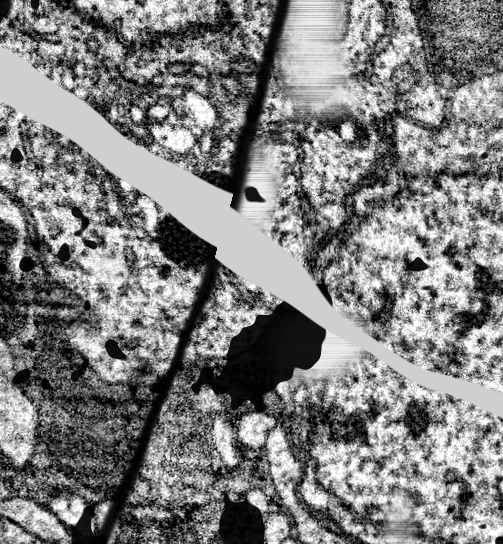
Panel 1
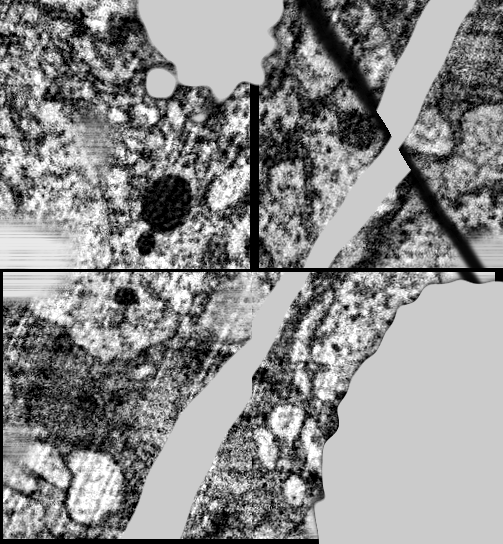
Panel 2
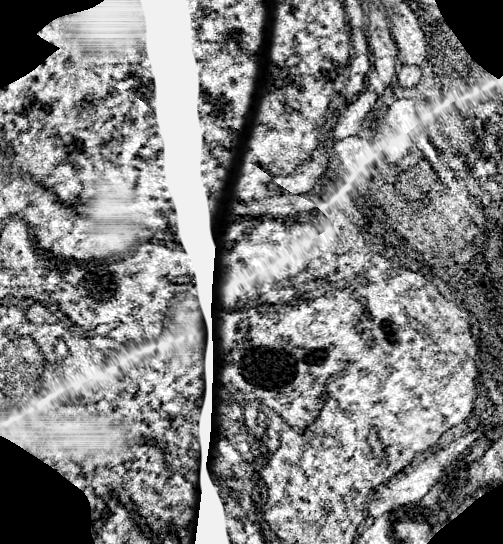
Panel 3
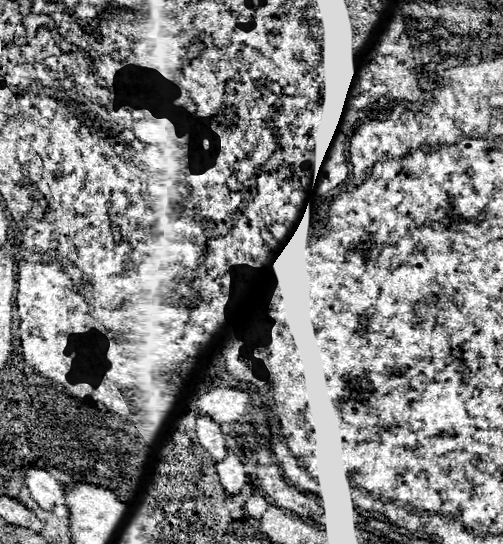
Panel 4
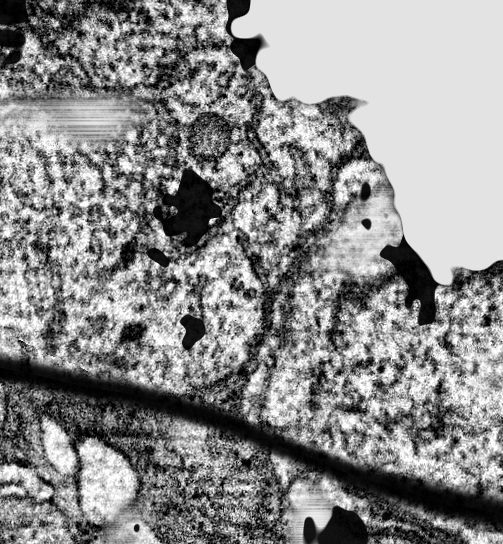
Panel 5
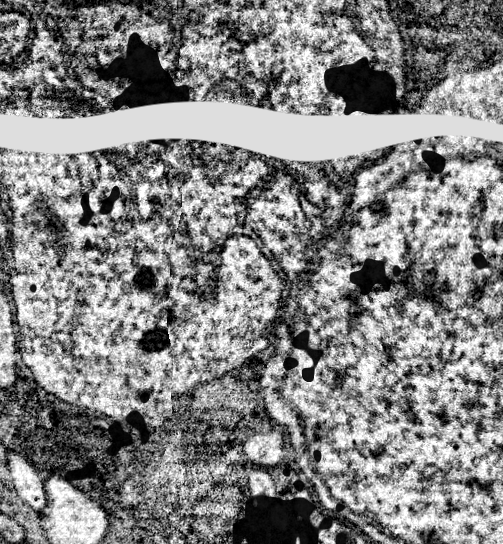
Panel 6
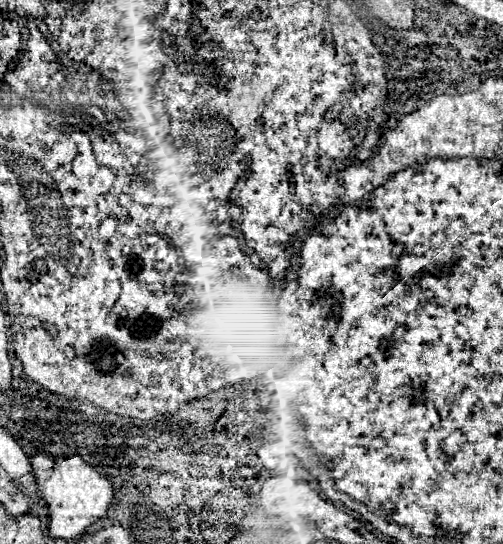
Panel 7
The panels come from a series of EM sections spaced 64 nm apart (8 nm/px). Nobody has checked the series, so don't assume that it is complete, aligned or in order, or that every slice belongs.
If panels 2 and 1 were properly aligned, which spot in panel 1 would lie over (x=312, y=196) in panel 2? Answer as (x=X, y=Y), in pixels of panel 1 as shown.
(x=302, y=174)

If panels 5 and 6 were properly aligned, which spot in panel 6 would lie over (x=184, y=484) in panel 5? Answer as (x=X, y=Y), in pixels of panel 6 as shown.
(x=163, y=502)

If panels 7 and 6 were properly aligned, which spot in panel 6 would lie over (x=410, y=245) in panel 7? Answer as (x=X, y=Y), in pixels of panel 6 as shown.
(x=423, y=249)

